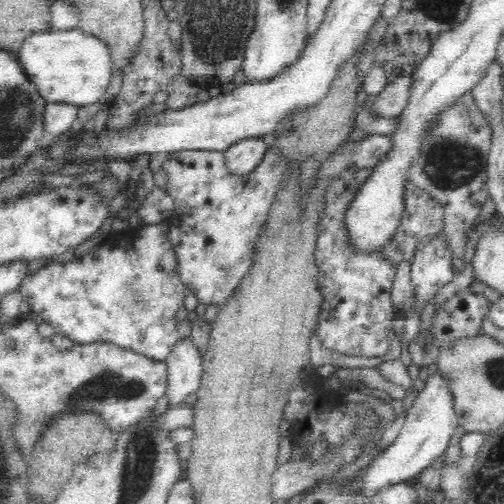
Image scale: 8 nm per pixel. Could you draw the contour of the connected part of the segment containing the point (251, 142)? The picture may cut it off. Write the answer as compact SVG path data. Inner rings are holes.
M257 137L241 140L229 146L228 150L221 154L221 157L230 174L250 176L262 164L267 151L266 143Z

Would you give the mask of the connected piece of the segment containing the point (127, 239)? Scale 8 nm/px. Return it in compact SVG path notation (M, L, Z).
M166 222L160 224L144 224L135 229L129 228L120 232L111 232L106 239L96 244L92 250L82 252L82 254L78 254L78 256L75 256L72 260L68 260L68 262L58 262L56 259L50 260L47 265L44 265L38 270L34 270L34 272L30 272L30 274L24 278L19 288L25 300L29 303L29 312L38 314L40 318L43 318L43 322L53 326L56 333L70 337L77 345L114 344L114 347L119 347L124 351L133 351L138 355L146 356L151 359L164 360L174 347L174 343L180 338L176 312L184 305L185 290L187 287L181 276L180 261L170 241L169 225Z

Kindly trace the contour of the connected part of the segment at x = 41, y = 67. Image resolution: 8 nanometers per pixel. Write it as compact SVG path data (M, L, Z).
M77 26L66 30L44 29L31 33L20 43L15 53L22 72L36 86L38 94L46 103L63 102L77 107L103 101L103 94L111 78L110 55L108 47L96 36L82 32Z

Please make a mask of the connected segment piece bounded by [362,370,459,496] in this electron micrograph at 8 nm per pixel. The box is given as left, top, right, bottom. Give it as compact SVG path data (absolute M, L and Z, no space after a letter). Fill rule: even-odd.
M440 370L427 378L424 389L418 393L409 408L399 435L373 460L368 474L362 478L367 494L372 496L384 485L415 480L423 468L430 467L432 461L448 448L451 436L459 426L454 407L454 391L450 382L452 379Z

